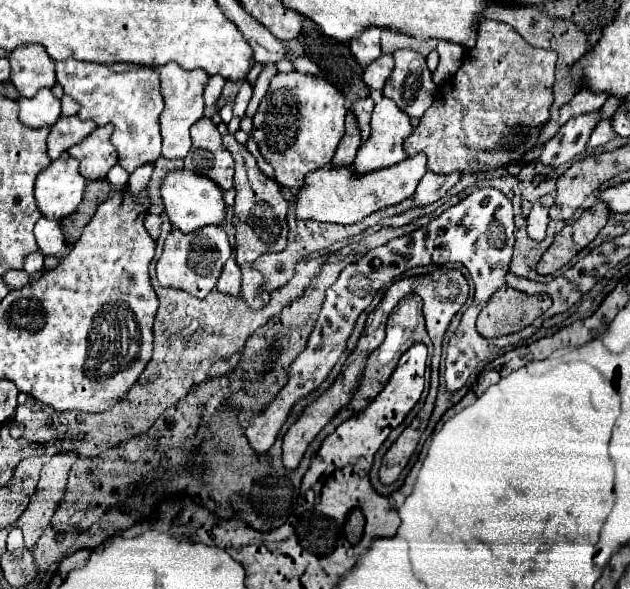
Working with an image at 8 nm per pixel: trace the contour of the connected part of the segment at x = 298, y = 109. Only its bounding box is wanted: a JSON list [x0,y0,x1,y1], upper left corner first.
[252,73,348,189]

